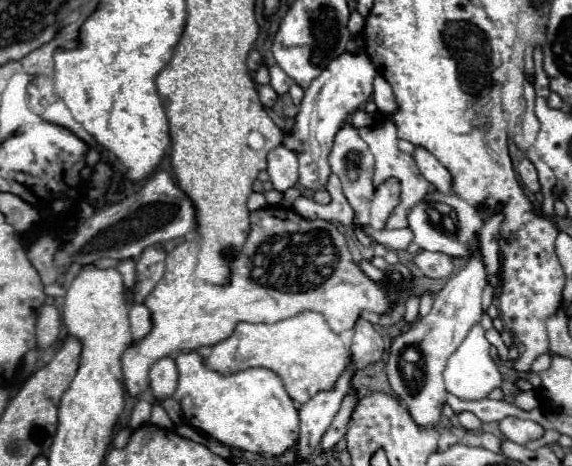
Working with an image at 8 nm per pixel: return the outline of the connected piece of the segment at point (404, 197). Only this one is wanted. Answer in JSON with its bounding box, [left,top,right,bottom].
[359,122,431,228]

